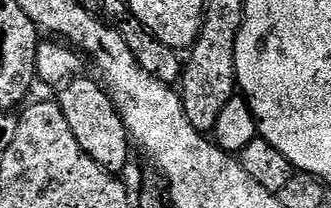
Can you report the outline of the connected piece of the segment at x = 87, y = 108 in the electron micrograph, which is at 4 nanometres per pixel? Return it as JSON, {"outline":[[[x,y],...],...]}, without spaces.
{"outline":[[[91,76],[79,78],[65,90],[59,91],[58,101],[62,116],[66,116],[70,124],[70,132],[74,132],[74,140],[82,144],[82,152],[86,152],[86,156],[94,159],[103,170],[121,172],[128,166],[128,129],[120,113],[116,111],[116,105],[112,103],[112,95],[97,82]]]}

